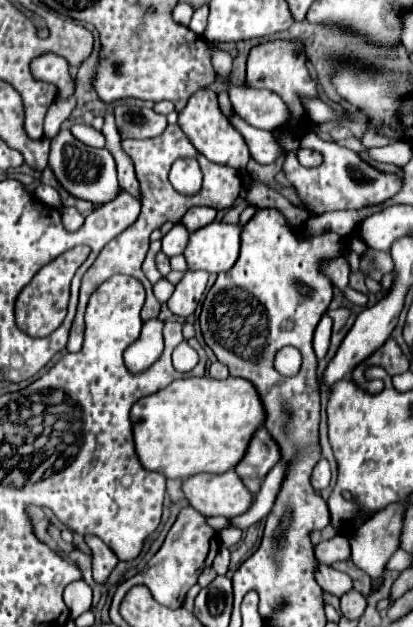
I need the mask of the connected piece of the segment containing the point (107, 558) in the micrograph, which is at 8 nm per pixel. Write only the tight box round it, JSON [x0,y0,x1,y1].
[85,536,117,582]

